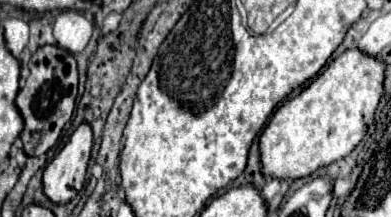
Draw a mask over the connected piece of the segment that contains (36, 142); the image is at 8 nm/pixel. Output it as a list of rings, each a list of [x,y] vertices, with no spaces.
[[[41,46],[29,60],[29,78],[17,94],[17,108],[25,120],[21,140],[25,154],[39,156],[57,144],[63,126],[71,120],[77,98],[77,62],[59,46]]]

